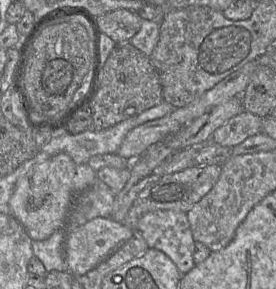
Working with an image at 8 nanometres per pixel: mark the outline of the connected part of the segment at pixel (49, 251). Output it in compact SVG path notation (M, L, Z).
M63 227L54 232L48 239L32 240L33 255L42 262L47 272L69 272L65 258L64 242L65 232Z

